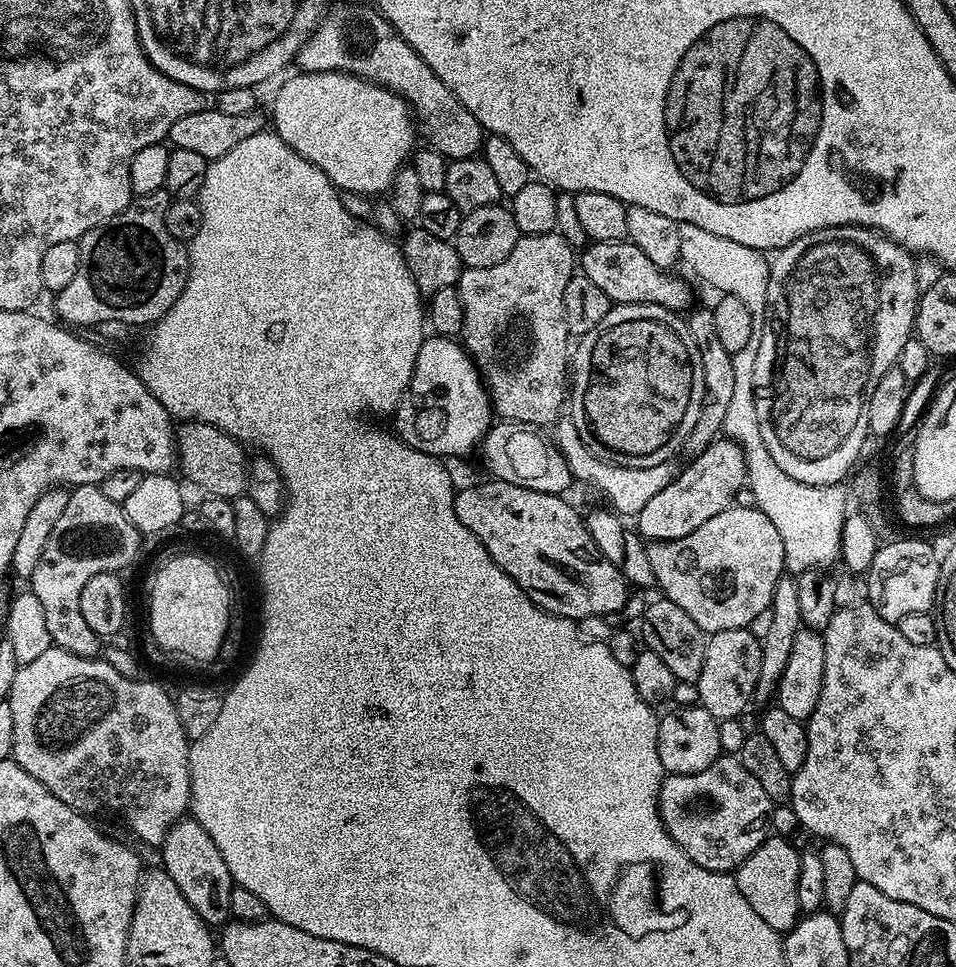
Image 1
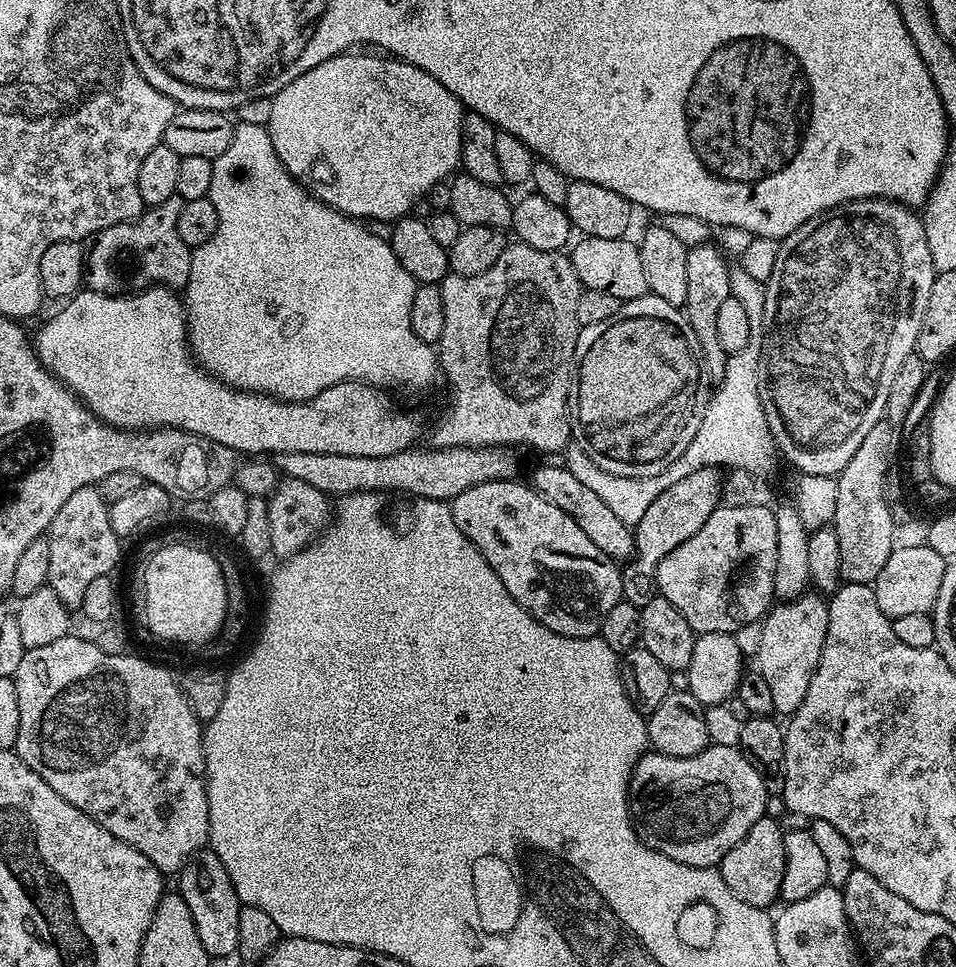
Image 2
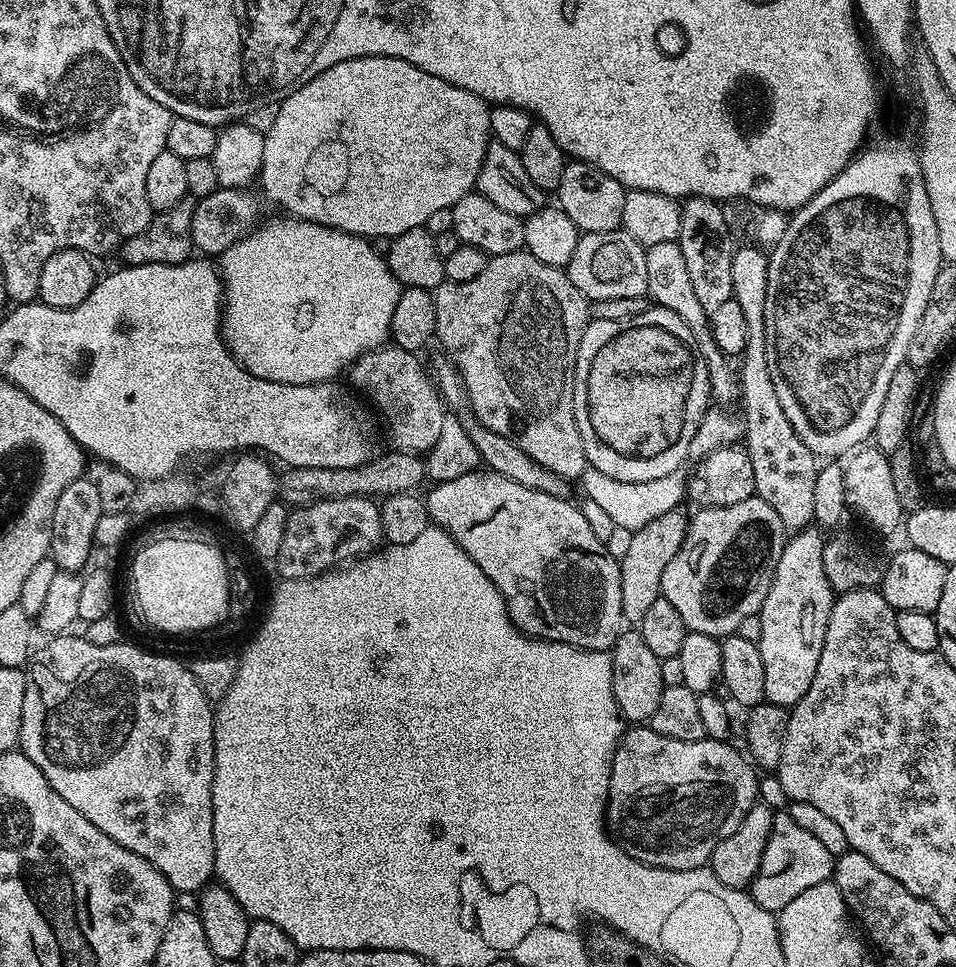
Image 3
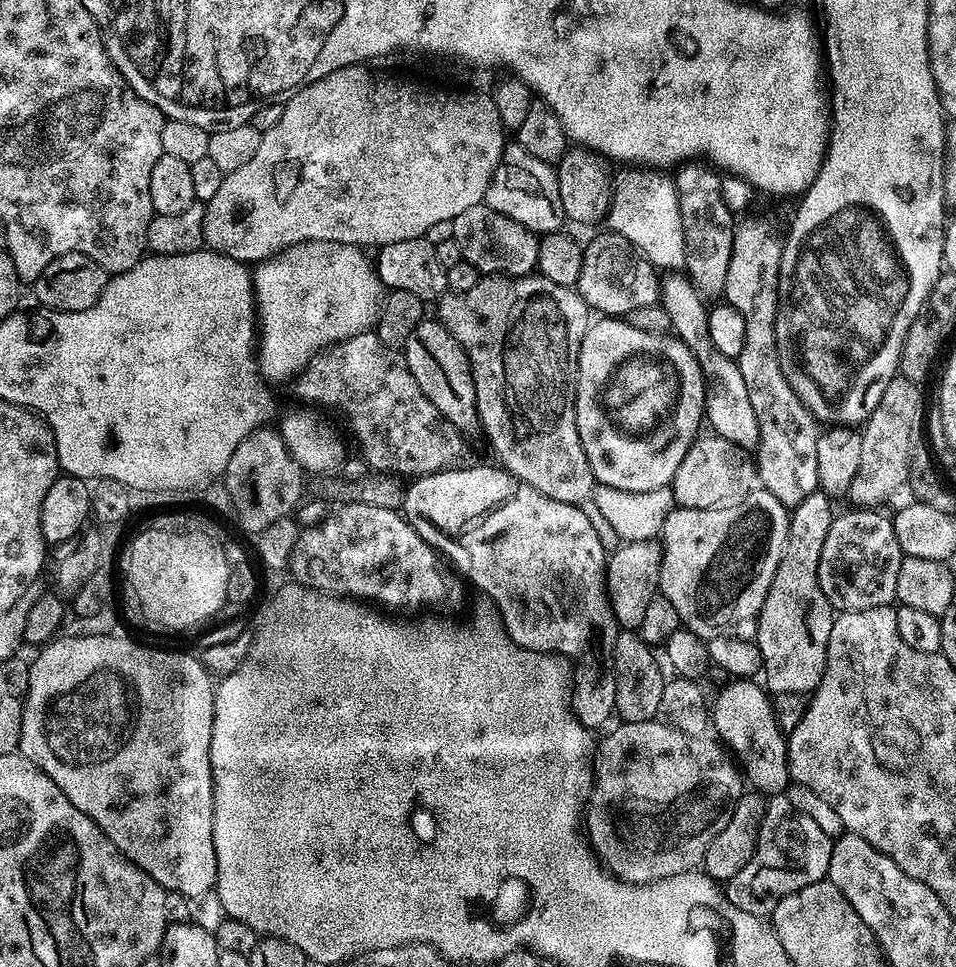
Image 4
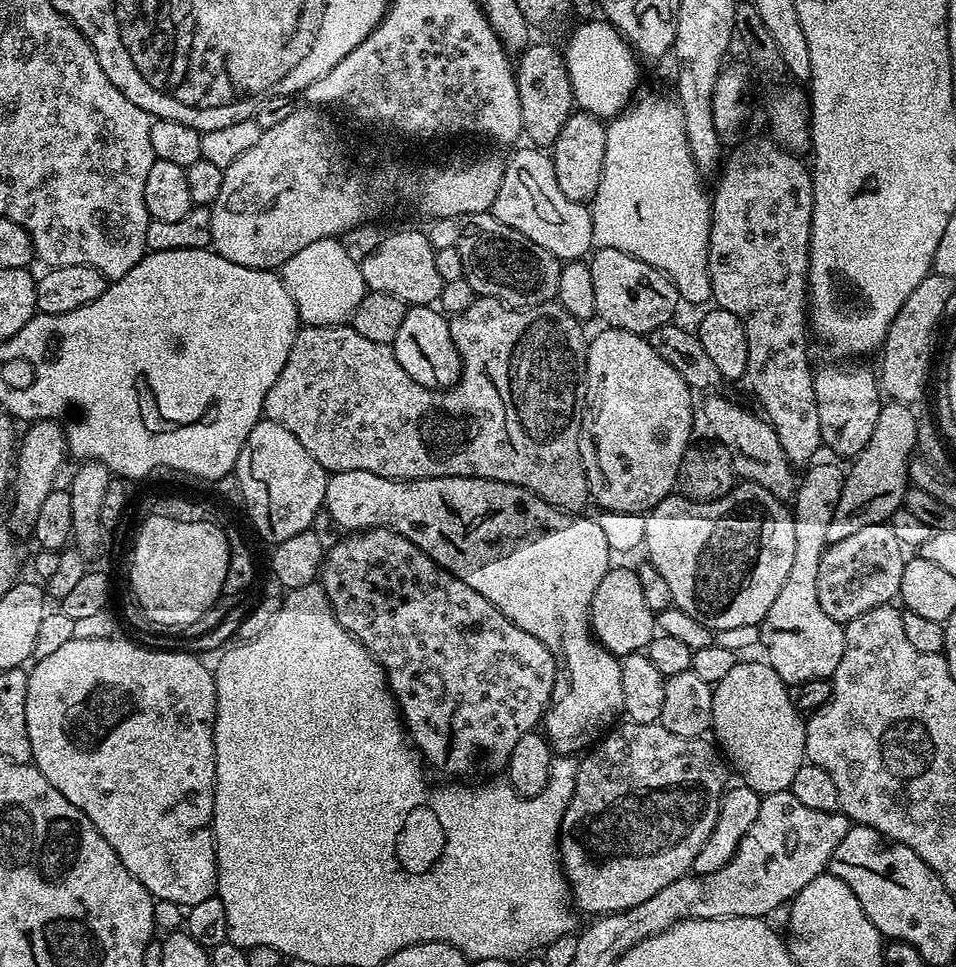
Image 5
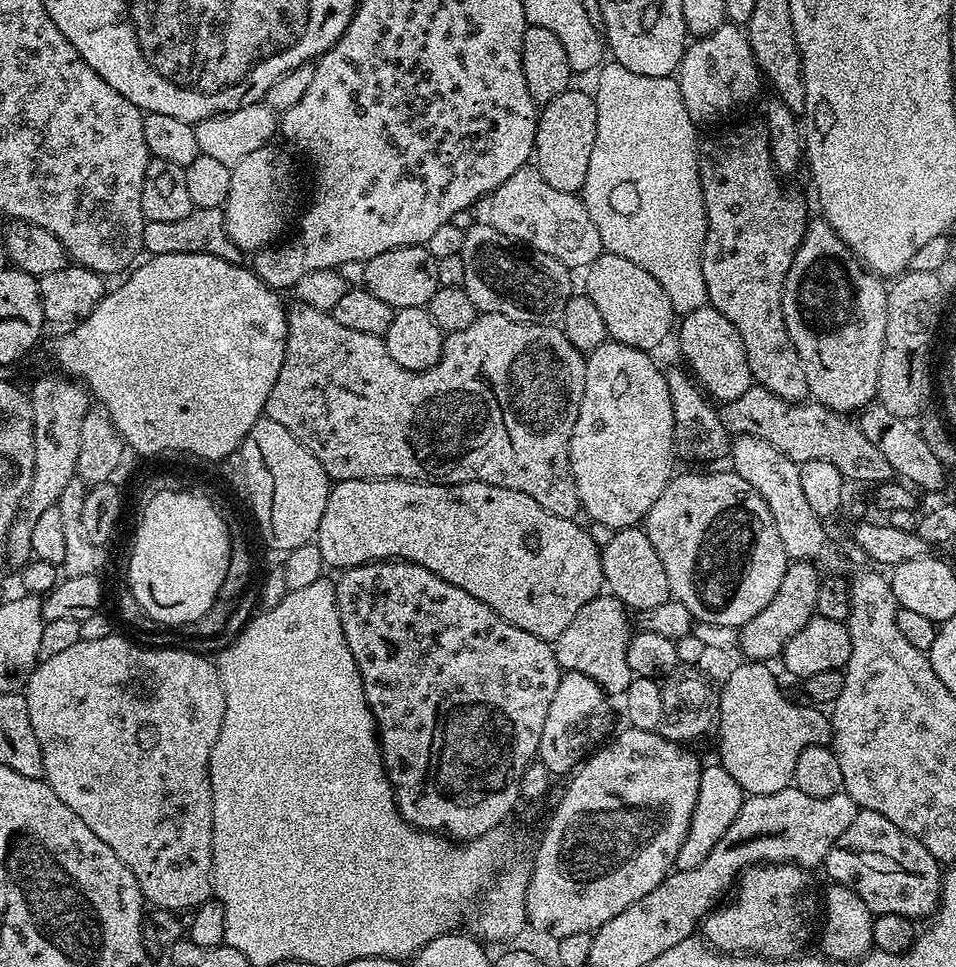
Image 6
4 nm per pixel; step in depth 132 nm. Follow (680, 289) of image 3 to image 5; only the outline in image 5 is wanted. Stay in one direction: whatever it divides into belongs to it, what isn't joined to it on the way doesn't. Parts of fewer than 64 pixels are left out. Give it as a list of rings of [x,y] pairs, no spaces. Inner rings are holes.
[[[712,394],[704,404],[704,420],[713,432],[715,439],[728,448],[732,455],[733,470],[741,481],[757,484],[770,494],[774,494],[782,502],[793,499],[798,487],[797,477],[792,477],[793,465],[782,450],[782,442],[778,442],[776,429],[768,423],[763,415],[751,412],[740,404],[735,404],[728,396]]]

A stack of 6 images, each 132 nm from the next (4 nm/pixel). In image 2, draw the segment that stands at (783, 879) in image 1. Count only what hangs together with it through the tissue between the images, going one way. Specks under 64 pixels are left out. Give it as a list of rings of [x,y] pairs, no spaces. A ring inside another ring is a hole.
[[[764,815],[754,822],[754,826],[750,826],[750,834],[746,834],[738,846],[726,850],[718,865],[722,882],[726,882],[731,892],[742,898],[742,902],[750,902],[750,906],[755,908],[768,910],[772,903],[780,900],[782,874],[786,866],[785,829],[780,825],[779,819]]]

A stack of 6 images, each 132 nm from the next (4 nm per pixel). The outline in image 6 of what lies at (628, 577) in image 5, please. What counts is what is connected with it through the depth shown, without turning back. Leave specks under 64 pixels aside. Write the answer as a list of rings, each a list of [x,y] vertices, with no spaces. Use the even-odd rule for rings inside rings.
[[[601,594],[586,602],[586,606],[574,614],[570,626],[558,634],[554,641],[556,660],[564,672],[586,674],[586,678],[594,678],[609,697],[620,698],[633,678],[630,662],[626,662],[626,650],[633,635],[634,624],[629,609],[616,596]]]

